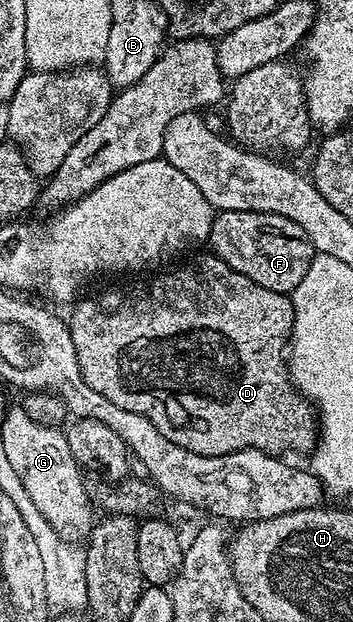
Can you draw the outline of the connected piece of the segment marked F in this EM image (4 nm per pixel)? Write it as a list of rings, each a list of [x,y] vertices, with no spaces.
[[[221,211],[215,216],[212,227],[210,228],[209,248],[212,247],[213,256],[224,259],[224,263],[228,263],[228,267],[232,267],[232,271],[236,271],[240,275],[244,275],[248,279],[252,279],[252,283],[260,283],[260,287],[268,287],[268,291],[276,291],[287,295],[293,294],[296,287],[300,287],[300,279],[304,279],[304,275],[308,275],[308,267],[312,263],[312,259],[316,255],[312,243],[308,239],[308,235],[304,235],[304,227],[300,227],[296,223],[292,223],[292,219],[284,219],[284,215],[272,215],[271,213],[257,213],[256,211]]]

